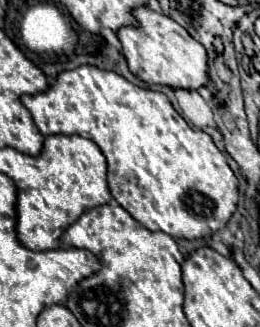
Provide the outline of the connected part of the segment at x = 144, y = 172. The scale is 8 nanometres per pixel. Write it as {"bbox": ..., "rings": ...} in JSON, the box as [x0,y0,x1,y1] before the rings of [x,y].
{"bbox":[21,64,237,238],"rings":[[[83,64],[75,70],[57,74],[55,82],[39,94],[25,94],[21,102],[31,112],[35,126],[43,136],[49,134],[77,134],[93,140],[107,158],[107,184],[111,196],[147,230],[159,230],[173,238],[203,238],[227,224],[237,206],[237,178],[225,156],[217,150],[211,136],[199,128],[191,128],[183,116],[171,106],[161,92],[141,88],[127,78]]]}

